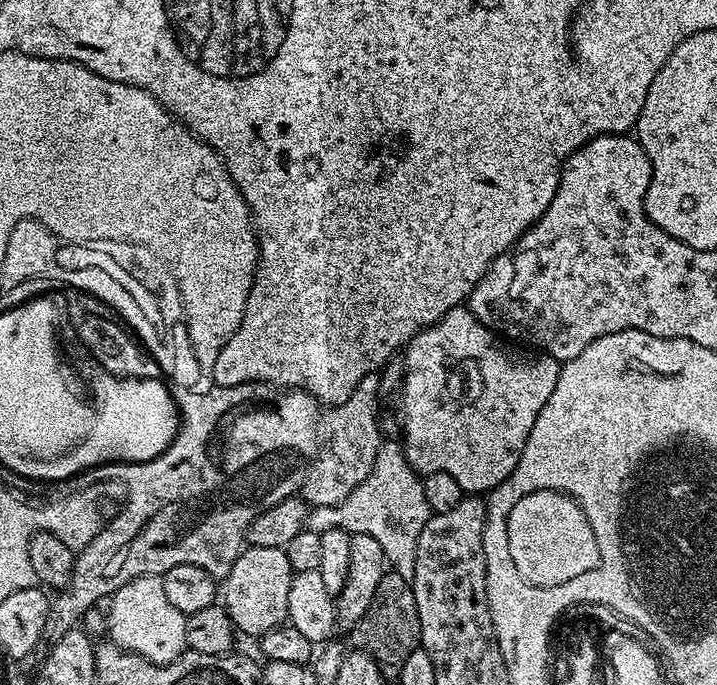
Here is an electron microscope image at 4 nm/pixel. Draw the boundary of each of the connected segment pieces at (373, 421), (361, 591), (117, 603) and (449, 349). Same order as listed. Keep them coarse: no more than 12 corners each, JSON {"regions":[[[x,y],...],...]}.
{"regions":[[[379,375],[331,409],[332,441],[307,469],[302,499],[341,504],[382,443]],[[352,536],[337,601],[319,572],[293,575],[288,624],[320,646],[357,624],[382,582],[385,545]],[[161,577],[115,592],[109,639],[155,664],[187,649],[187,616]],[[466,306],[402,352],[402,447],[488,494],[561,361]]]}

